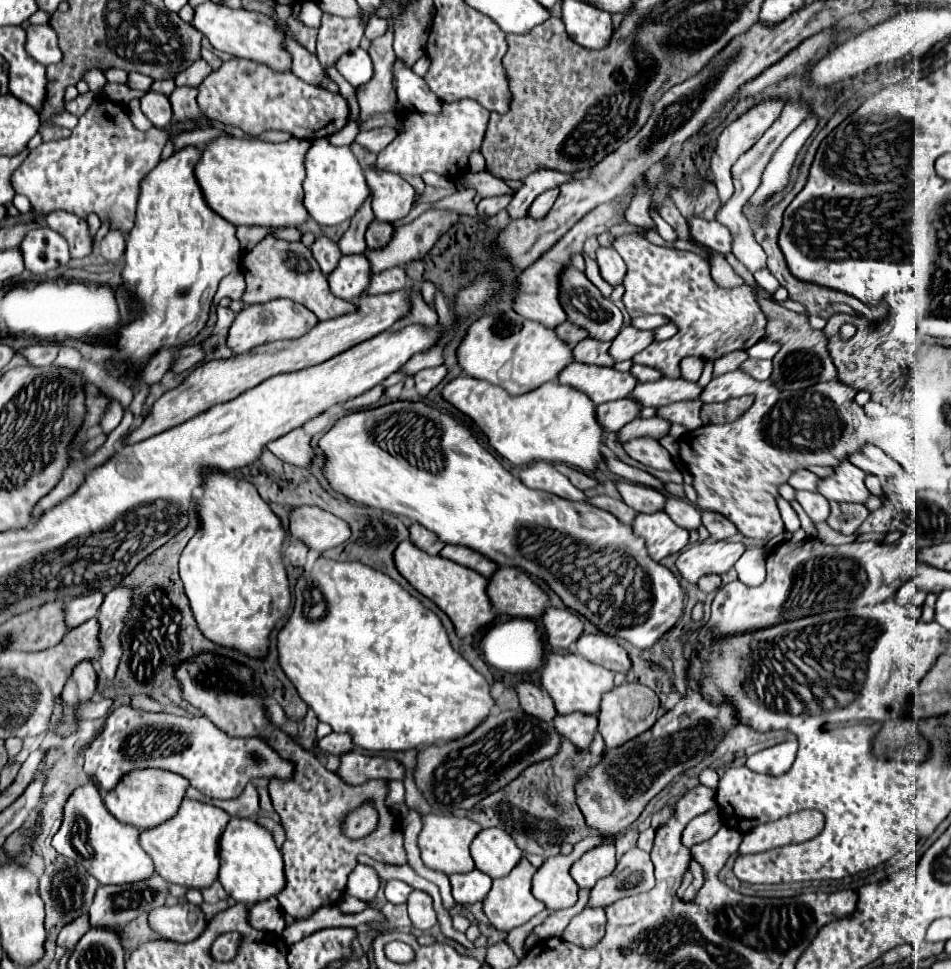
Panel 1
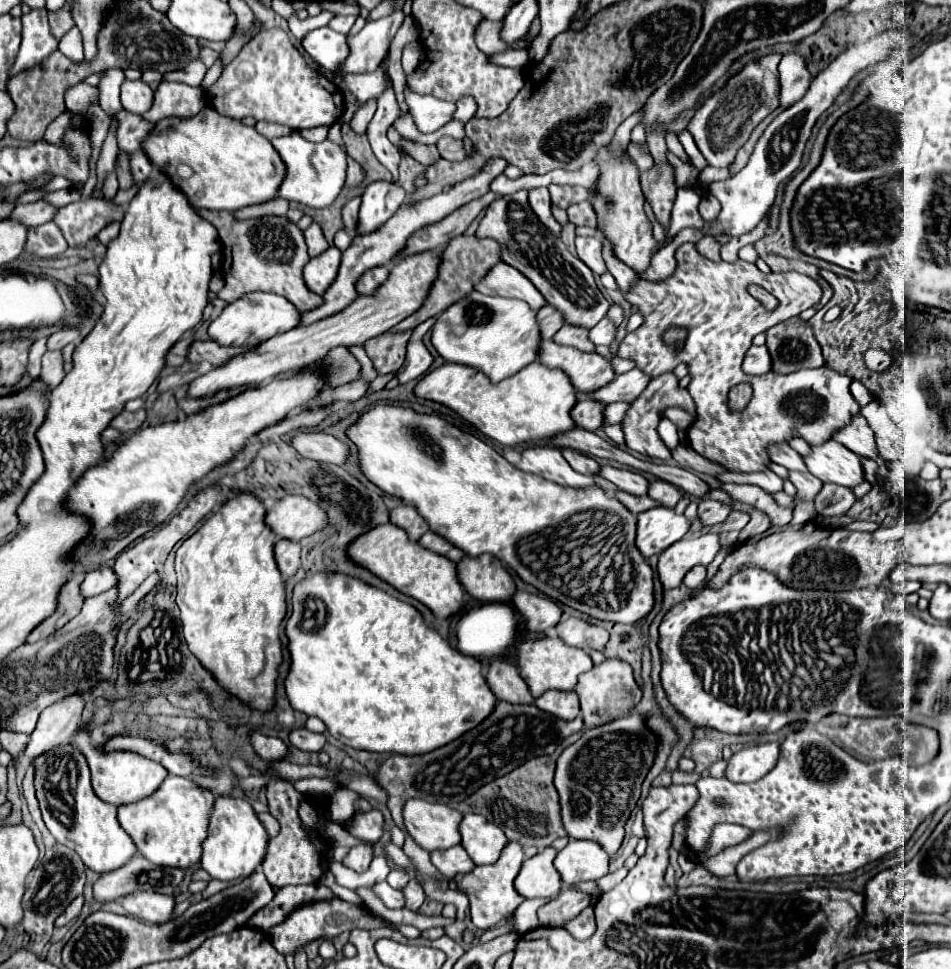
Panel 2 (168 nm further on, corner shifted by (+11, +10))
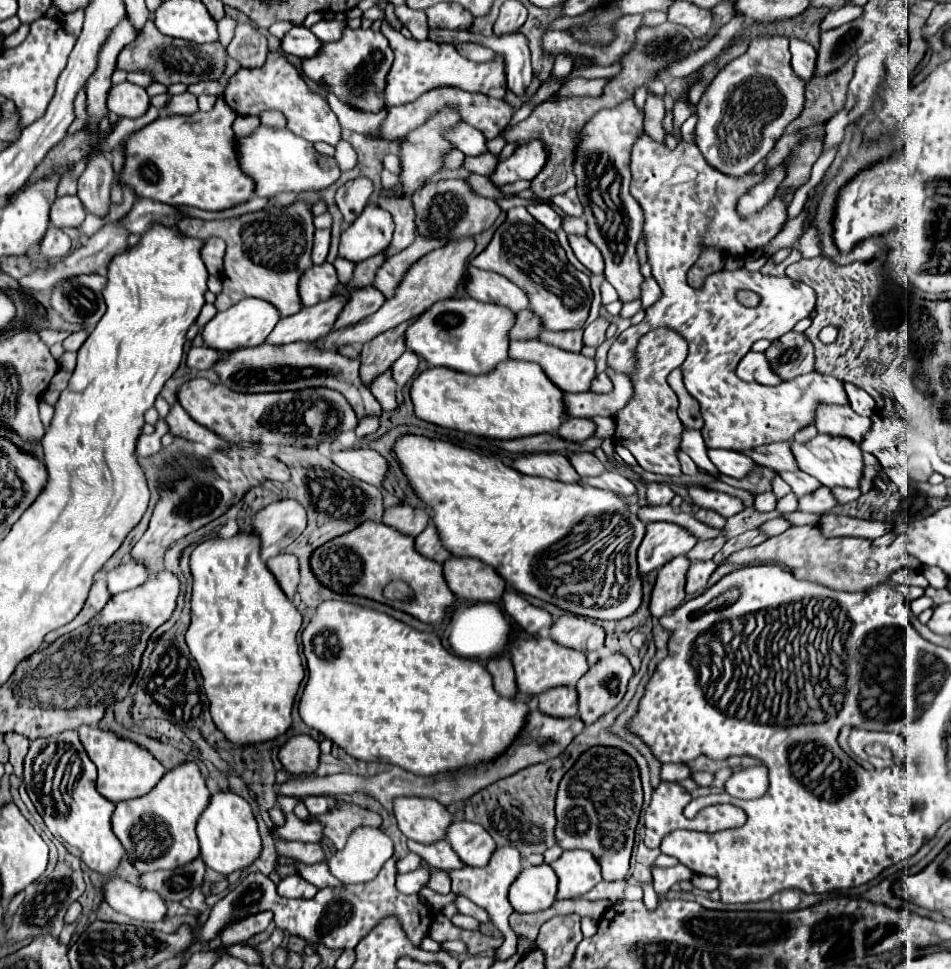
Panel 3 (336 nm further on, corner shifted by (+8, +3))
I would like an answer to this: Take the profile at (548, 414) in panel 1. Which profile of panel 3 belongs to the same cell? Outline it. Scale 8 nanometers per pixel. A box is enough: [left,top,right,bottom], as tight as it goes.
[410,359,568,441]

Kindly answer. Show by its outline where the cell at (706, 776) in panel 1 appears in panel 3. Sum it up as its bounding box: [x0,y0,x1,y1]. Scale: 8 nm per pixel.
[662,763,690,781]

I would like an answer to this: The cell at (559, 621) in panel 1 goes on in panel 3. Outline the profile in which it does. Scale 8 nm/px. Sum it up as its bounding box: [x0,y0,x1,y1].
[502,593,554,635]

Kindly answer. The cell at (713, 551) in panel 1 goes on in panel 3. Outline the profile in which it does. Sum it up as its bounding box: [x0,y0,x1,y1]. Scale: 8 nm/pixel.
[650,555,694,617]

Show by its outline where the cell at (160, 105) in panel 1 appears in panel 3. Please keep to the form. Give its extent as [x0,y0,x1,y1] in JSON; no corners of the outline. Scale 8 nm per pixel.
[108,81,150,119]

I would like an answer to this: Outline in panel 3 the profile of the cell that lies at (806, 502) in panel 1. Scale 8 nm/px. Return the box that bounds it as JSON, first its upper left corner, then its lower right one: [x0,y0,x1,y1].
[780,471,820,497]

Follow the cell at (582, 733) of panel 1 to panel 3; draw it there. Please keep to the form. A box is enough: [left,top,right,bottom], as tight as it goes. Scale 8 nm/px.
[538,689,578,717]

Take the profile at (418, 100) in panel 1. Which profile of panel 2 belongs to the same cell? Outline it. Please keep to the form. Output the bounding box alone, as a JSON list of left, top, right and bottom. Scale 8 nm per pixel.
[405,88,455,132]

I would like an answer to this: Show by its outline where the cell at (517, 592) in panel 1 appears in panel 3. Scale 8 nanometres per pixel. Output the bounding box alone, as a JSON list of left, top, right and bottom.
[444,557,504,603]

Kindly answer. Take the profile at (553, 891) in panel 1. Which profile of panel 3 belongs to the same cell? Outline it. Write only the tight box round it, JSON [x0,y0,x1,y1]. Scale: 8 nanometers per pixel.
[508,863,558,913]

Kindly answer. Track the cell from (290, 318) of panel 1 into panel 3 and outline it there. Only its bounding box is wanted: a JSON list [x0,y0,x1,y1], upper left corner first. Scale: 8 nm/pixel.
[202,299,282,351]

